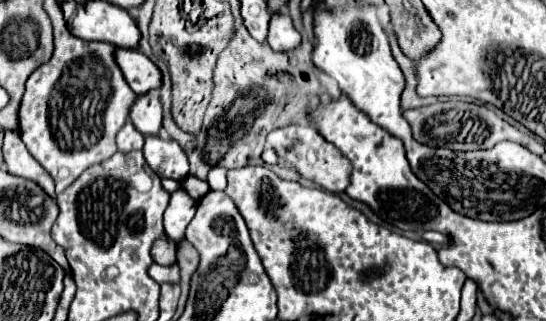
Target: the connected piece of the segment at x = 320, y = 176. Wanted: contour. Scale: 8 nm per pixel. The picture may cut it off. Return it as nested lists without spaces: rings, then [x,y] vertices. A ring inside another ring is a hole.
[[[288,125],[274,129],[268,135],[268,145],[278,153],[280,159],[286,159],[290,165],[298,169],[298,173],[310,181],[320,183],[332,193],[342,193],[348,183],[350,183],[350,173],[352,173],[352,163],[346,159],[332,143],[328,143],[322,135],[318,135],[314,127],[304,127],[304,125]]]

